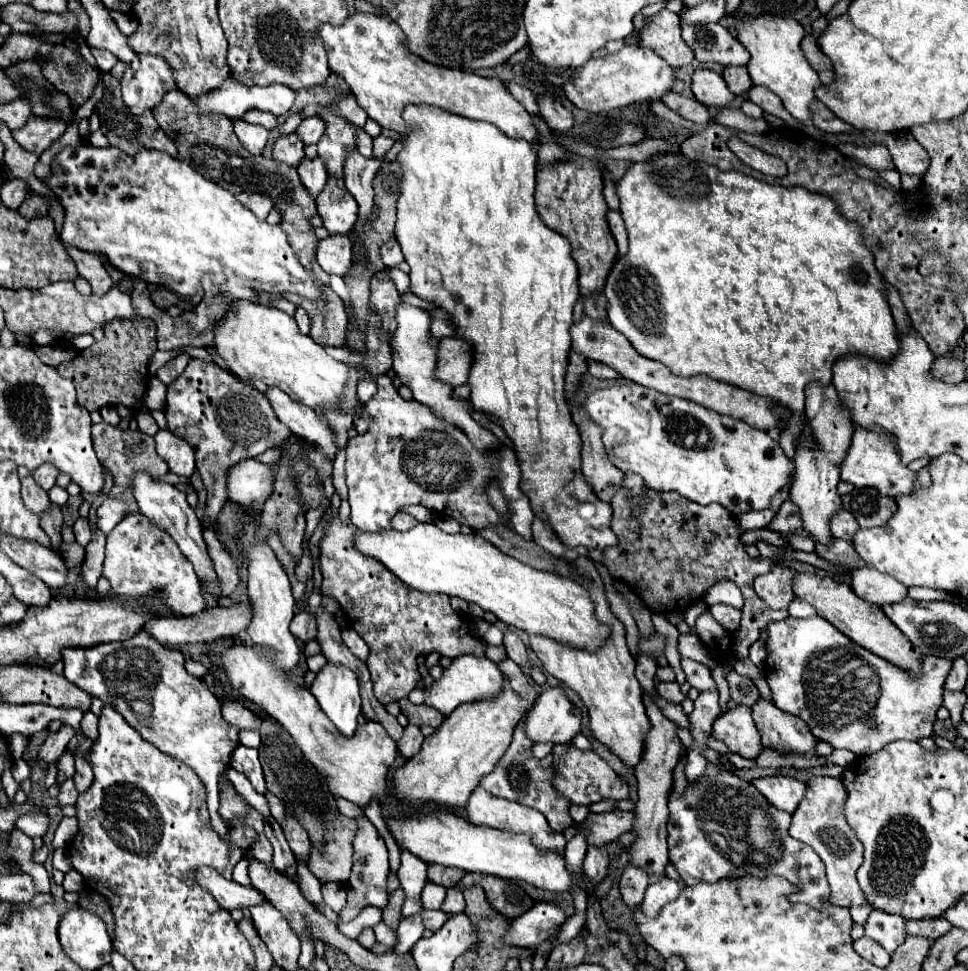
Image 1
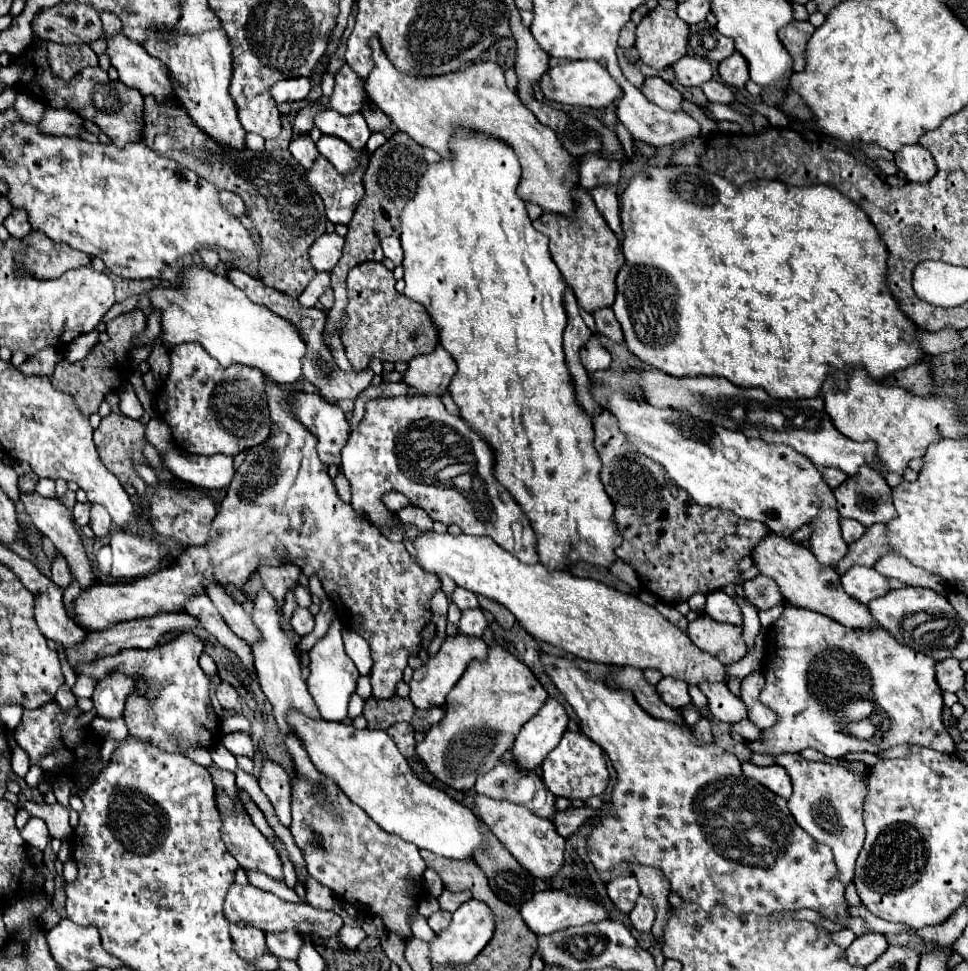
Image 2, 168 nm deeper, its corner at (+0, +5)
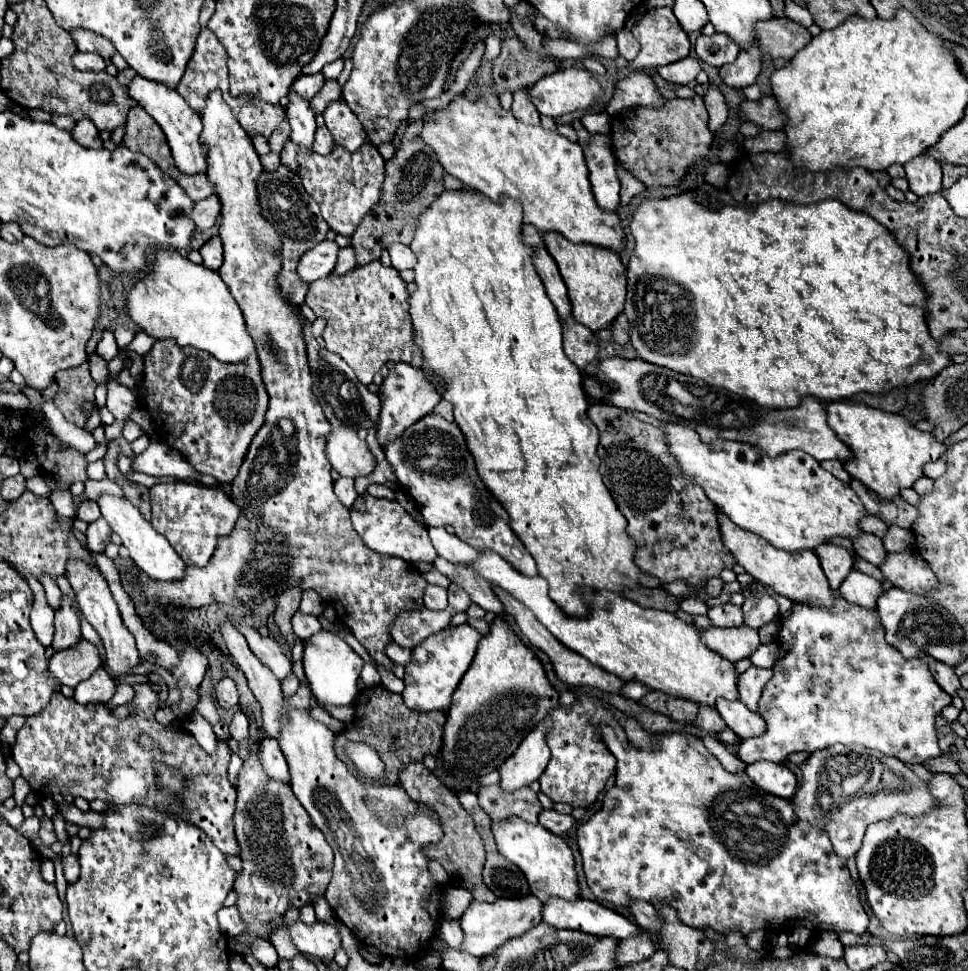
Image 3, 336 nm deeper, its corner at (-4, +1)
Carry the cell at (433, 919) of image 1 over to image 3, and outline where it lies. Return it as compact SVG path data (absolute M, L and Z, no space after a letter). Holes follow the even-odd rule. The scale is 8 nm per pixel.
M441 920L439 926L437 926L437 936L441 940L445 940L449 946L453 948L459 948L461 940L463 940L463 932L459 928L459 922L457 920Z

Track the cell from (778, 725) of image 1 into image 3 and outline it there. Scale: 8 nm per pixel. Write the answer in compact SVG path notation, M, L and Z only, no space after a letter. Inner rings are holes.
M749 668L747 672L743 672L739 676L739 700L749 706L753 712L757 712L757 702L761 698L761 692L765 688L765 684L769 682L769 678L773 676L771 670L763 670L763 668Z

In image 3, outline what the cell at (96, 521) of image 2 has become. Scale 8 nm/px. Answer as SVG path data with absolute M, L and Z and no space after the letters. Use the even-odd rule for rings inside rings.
M99 518L99 520L95 520L95 522L89 524L85 536L89 550L93 550L93 552L103 552L105 546L109 544L109 540L111 540L111 526L107 524L107 520Z

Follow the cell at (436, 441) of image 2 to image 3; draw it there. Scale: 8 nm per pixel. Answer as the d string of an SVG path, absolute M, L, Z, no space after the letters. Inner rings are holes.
M431 412L409 426L399 438L387 442L383 452L399 486L415 500L427 526L451 526L457 538L469 546L477 550L489 548L519 572L527 576L537 574L533 556L509 526L507 510L479 478L475 460L465 444L465 434L455 422L447 422L443 416Z

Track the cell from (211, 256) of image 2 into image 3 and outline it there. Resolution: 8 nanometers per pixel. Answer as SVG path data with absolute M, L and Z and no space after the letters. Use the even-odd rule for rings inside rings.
M213 236L199 250L203 265L217 271L223 263L223 244L220 236Z

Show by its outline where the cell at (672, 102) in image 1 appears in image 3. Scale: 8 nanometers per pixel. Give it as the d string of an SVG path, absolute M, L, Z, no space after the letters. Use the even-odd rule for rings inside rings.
M631 74L625 80L621 80L617 84L613 100L607 106L607 112L617 114L623 112L625 108L635 106L651 106L651 108L665 106L665 98L659 94L653 78L647 74Z

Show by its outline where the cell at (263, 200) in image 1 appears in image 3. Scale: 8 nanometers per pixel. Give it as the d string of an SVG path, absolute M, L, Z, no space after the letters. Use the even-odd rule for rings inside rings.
M217 194L197 202L193 210L193 220L197 220L197 230L211 228L217 222L219 214L221 214L221 200Z

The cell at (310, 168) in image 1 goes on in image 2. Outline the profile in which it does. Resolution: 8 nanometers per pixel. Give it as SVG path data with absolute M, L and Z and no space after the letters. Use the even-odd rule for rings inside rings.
M293 136L291 144L289 144L289 152L293 154L293 158L303 166L303 168L311 168L311 164L315 162L315 158L319 156L315 142L309 136Z

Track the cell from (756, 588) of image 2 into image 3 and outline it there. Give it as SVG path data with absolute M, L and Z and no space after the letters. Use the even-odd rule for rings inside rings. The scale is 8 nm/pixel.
M757 582L749 584L745 588L743 596L745 596L745 604L741 608L743 608L743 614L745 614L747 626L761 628L763 624L775 620L779 606L777 606L777 600L765 590L763 584L757 584Z

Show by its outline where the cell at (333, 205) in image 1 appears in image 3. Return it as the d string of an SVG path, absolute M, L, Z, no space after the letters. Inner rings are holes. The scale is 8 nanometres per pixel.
M289 140L283 146L281 162L289 164L289 168L293 168L293 172L297 172L303 178L305 190L319 202L323 218L331 224L331 230L335 230L337 234L351 236L359 226L361 218L381 198L379 192L381 192L385 160L371 142L365 142L355 154L337 146L333 154L319 156L315 152L305 152L305 148L297 148L297 144Z

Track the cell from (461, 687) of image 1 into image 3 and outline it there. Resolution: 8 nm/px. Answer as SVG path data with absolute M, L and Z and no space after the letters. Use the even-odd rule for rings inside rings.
M461 624L461 626L449 626L423 640L417 648L413 648L413 656L411 662L405 666L405 678L403 678L405 704L417 712L429 712L429 710L447 712L451 706L451 694L455 692L459 680L467 672L481 638L483 636L475 628L471 628L469 624Z

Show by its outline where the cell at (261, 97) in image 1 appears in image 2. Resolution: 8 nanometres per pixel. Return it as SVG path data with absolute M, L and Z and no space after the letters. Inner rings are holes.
M289 78L281 80L271 88L271 94L277 104L283 102L297 102L303 100L311 90L311 80L309 78Z

